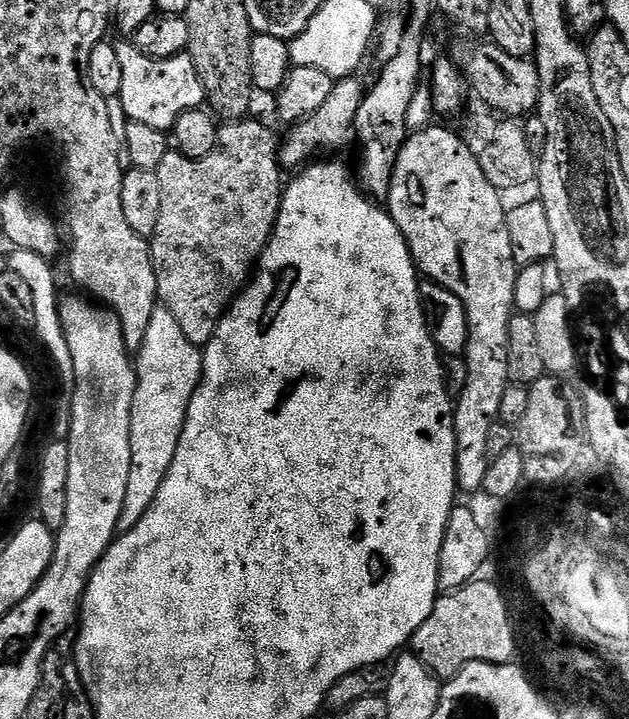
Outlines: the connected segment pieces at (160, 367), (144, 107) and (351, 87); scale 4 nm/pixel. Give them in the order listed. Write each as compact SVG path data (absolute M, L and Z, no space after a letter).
M163 306L154 310L150 317L150 326L146 326L146 336L142 338L142 346L134 356L136 369L136 393L132 399L130 414L130 478L126 481L126 502L122 502L122 514L118 514L117 533L128 532L138 524L142 514L150 510L150 502L158 498L158 490L162 490L162 482L174 462L174 454L178 450L178 438L182 438L182 430L186 422L186 410L190 398L194 398L194 390L200 381L204 369L203 351L186 334L182 334L182 326L178 326L174 314Z
M131 42L117 43L116 49L118 62L122 62L122 90L118 103L131 123L142 122L146 126L154 126L154 130L168 134L181 114L205 103L203 82L188 54L155 60L146 58L146 54L142 54Z
M360 78L337 79L332 85L330 98L322 102L319 110L287 129L288 133L282 136L278 144L280 163L285 169L296 170L307 165L315 157L312 156L315 152L336 152L339 148L346 147L348 140L350 144L356 127L358 106L362 106L366 91L366 84L356 79Z

